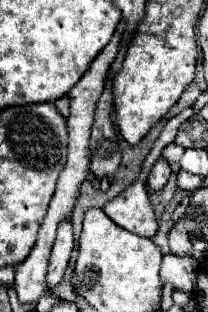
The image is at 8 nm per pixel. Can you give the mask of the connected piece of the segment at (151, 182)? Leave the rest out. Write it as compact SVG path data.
M160 159L154 165L154 169L150 171L150 175L148 175L148 189L154 191L154 193L162 191L166 181L168 181L168 177L170 177L170 167L168 167L168 163L164 159Z

